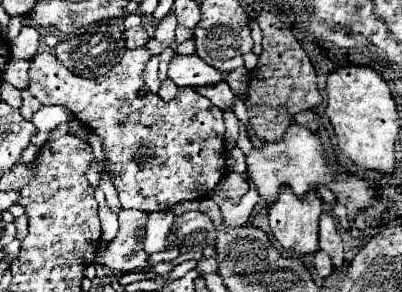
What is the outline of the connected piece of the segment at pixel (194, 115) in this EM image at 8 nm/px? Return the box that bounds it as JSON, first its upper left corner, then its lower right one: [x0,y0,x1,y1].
[30,48,226,212]

